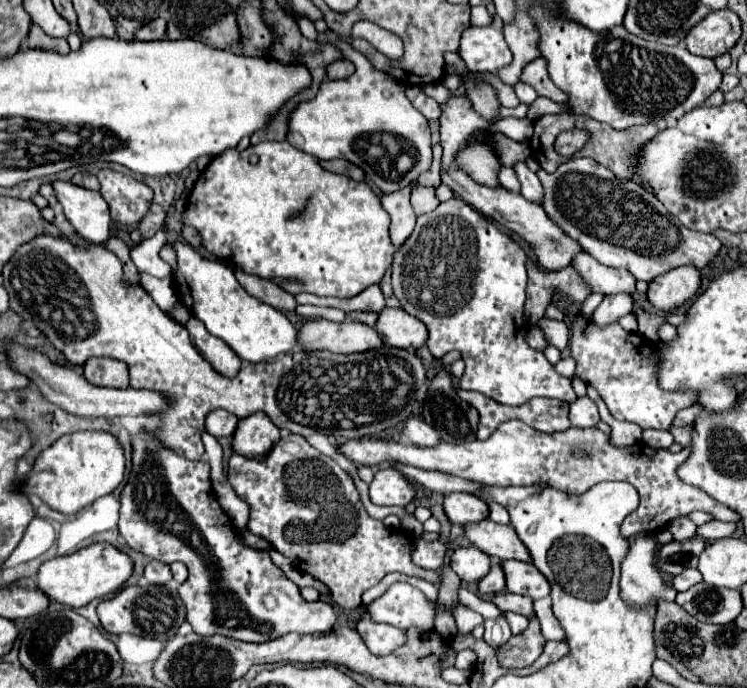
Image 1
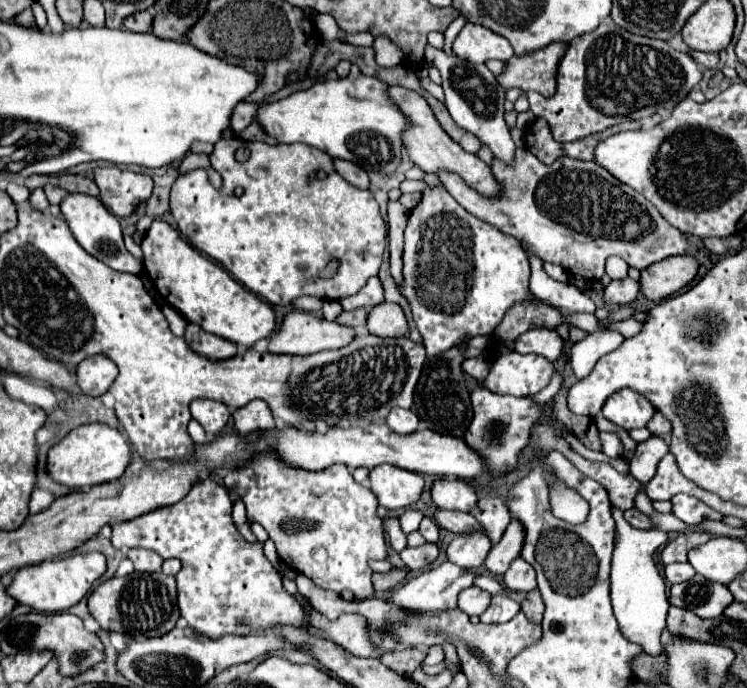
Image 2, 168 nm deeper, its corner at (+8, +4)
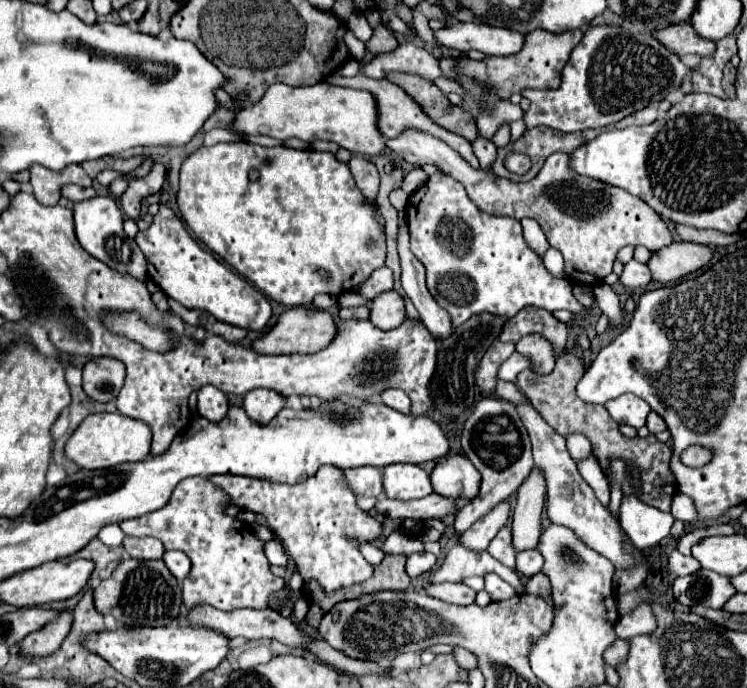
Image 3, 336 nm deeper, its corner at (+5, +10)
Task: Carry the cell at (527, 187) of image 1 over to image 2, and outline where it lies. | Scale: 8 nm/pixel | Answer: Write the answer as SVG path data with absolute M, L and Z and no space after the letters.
M429 45L425 51L425 61L429 61L431 65L435 65L441 71L443 89L445 89L445 105L447 105L453 121L459 127L473 133L475 137L479 137L481 143L485 143L497 159L511 165L515 159L515 143L513 143L509 127L505 125L505 119L503 119L505 89L497 83L495 75L485 65L473 65L469 61L461 61L459 57L449 57L443 51L433 49Z

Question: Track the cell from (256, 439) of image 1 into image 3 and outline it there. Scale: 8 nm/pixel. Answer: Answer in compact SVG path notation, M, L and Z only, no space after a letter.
M252 389L244 397L244 409L256 423L268 423L286 405L286 397L272 389Z

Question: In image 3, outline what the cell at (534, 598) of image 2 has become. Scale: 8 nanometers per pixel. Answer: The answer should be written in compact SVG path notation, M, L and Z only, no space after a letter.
M536 573L526 581L526 589L530 595L550 595L550 579L544 573Z

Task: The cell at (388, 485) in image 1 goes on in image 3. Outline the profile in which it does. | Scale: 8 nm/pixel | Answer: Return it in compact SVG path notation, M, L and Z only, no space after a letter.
M388 465L384 467L384 493L390 499L420 499L430 495L430 475L418 465Z

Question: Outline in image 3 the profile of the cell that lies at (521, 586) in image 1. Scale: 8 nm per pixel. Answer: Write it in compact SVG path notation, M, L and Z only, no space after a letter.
M528 549L528 551L520 551L516 555L516 571L524 577L532 577L536 573L540 573L542 569L542 557L536 549Z

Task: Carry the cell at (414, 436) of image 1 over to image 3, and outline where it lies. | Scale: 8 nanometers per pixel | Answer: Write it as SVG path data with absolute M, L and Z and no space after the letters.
M384 389L382 403L386 403L388 407L392 407L400 413L410 413L410 399L402 389Z

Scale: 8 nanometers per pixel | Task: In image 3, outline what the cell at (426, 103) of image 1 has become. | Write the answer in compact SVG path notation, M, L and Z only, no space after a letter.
M332 73L332 75L328 75L326 79L324 79L326 83L330 83L330 85L342 85L342 87L354 87L354 89L364 89L364 91L368 91L368 93L372 93L372 97L374 97L374 101L376 101L376 109L378 109L378 131L380 133L384 133L384 137L398 137L404 129L408 129L408 127L414 127L414 129L420 129L420 131L426 131L426 133L432 133L434 137L440 137L442 141L446 141L452 149L456 149L472 167L480 167L480 163L478 163L478 159L476 159L476 155L474 155L474 151L472 151L472 145L468 143L468 141L464 141L464 137L456 137L454 133L448 133L446 129L440 129L438 125L432 125L432 121L428 121L428 117L424 117L424 113L420 113L420 107L398 87L398 85L394 85L394 83L390 83L388 79L372 79L372 77L366 77L366 75L356 75L356 77L344 77L344 75L340 75L340 73Z

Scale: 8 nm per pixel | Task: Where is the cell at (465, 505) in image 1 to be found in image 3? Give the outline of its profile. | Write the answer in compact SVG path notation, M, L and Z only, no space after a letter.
M448 453L430 473L432 487L442 497L474 499L480 489L480 471L464 453Z

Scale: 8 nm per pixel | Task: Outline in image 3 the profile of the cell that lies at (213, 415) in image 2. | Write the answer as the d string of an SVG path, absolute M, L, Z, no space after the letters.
M204 385L198 391L198 413L210 421L220 421L228 411L228 397L214 385Z

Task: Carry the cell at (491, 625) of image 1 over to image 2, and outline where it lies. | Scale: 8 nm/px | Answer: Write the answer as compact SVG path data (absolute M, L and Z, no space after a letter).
M495 595L493 601L491 601L491 605L489 605L489 609L479 619L481 619L481 623L505 623L515 613L518 613L520 609L520 604L515 603L513 599Z

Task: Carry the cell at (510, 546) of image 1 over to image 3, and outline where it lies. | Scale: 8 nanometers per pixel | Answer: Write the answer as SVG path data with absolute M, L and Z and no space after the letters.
M430 493L424 499L410 499L410 501L396 501L396 499L378 499L374 509L388 517L388 519L440 519L448 513L456 513L454 501L446 499L438 493Z

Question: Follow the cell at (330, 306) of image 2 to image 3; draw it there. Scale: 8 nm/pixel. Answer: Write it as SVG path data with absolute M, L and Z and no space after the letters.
M348 293L348 295L338 297L338 303L340 303L340 307L358 307L358 305L366 305L368 299L358 293Z

